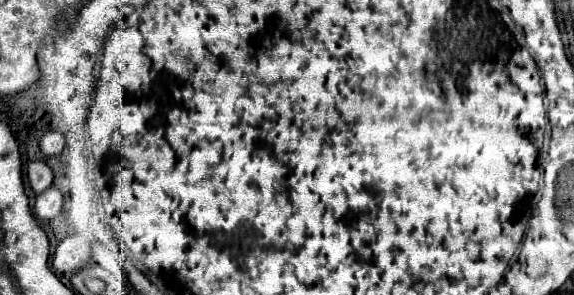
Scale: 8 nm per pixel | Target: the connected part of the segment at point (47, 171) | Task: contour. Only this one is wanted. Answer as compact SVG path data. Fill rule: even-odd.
M31 162L27 168L27 178L35 194L41 194L53 184L53 172L45 162Z

